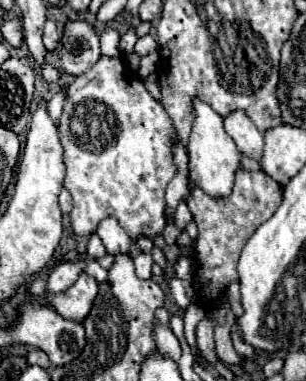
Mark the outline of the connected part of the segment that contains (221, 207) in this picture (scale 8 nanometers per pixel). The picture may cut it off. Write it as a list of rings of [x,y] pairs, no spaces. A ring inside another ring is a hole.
[[[243,167],[237,169],[235,187],[227,197],[215,199],[199,187],[191,187],[185,201],[199,229],[197,241],[193,245],[193,261],[195,261],[193,275],[197,279],[195,285],[199,289],[199,299],[207,295],[211,311],[215,311],[223,303],[221,295],[225,293],[225,287],[239,281],[237,275],[239,251],[243,249],[243,243],[247,243],[247,239],[255,233],[255,227],[259,227],[259,223],[265,223],[277,211],[279,203],[283,201],[283,189],[285,187],[281,183],[275,183],[261,169],[247,171]]]

